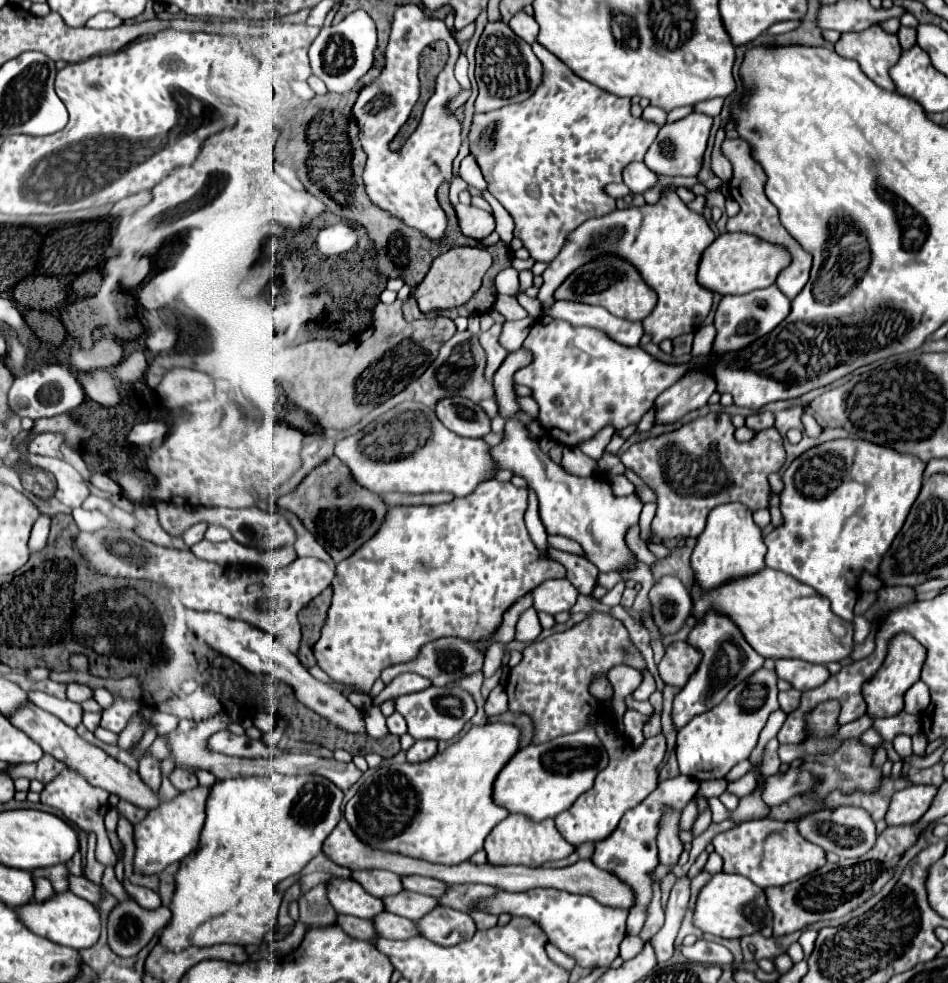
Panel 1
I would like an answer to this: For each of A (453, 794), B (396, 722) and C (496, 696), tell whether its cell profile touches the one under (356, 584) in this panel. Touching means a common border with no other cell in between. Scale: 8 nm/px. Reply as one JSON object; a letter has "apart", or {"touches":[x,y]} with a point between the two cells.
{"A":"apart","B":"apart","C":"apart"}

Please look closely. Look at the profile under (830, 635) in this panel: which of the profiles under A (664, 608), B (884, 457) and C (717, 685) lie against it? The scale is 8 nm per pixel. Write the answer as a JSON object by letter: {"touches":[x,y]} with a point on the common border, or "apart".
{"A":{"touches":[692,603]},"B":{"touches":[811,588]},"C":{"touches":[737,626]}}

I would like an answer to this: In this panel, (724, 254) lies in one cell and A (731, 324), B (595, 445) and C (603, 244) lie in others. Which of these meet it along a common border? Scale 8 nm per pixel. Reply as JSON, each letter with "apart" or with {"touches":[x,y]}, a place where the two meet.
{"A":{"touches":[748,292]},"B":"apart","C":{"touches":[697,269]}}

